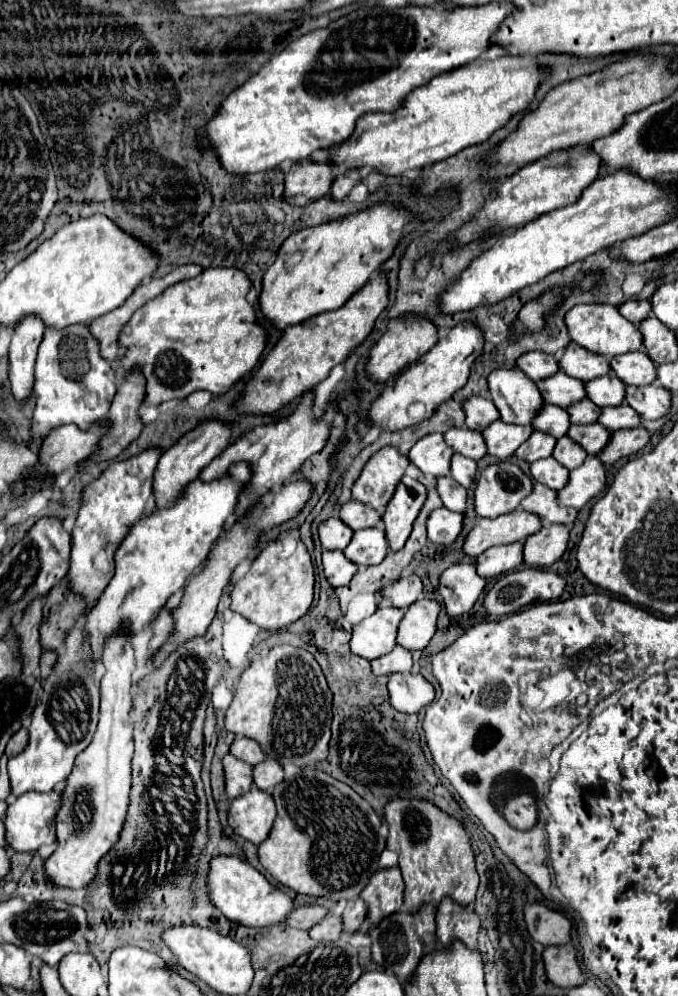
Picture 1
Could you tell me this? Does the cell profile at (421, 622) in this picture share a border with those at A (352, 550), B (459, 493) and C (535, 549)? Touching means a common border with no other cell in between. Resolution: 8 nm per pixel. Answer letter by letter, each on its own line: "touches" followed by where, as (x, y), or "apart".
A: apart
B: apart
C: apart

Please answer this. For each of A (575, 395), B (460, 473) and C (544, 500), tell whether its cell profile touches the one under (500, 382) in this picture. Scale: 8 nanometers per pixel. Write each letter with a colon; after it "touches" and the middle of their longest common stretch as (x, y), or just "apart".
A: touches (540, 393)
B: apart
C: apart

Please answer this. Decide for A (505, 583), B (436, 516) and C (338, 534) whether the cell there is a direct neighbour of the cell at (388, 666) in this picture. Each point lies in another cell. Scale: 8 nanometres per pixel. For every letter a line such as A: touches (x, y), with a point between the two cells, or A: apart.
A: apart
B: apart
C: apart

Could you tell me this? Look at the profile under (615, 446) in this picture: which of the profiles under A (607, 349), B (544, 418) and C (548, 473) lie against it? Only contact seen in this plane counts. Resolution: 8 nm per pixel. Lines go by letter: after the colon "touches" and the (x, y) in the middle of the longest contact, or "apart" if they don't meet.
A: apart
B: apart
C: apart

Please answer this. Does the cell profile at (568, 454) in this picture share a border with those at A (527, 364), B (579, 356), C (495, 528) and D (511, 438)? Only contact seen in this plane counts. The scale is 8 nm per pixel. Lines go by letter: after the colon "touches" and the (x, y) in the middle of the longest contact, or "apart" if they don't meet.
A: apart
B: apart
C: apart
D: apart

